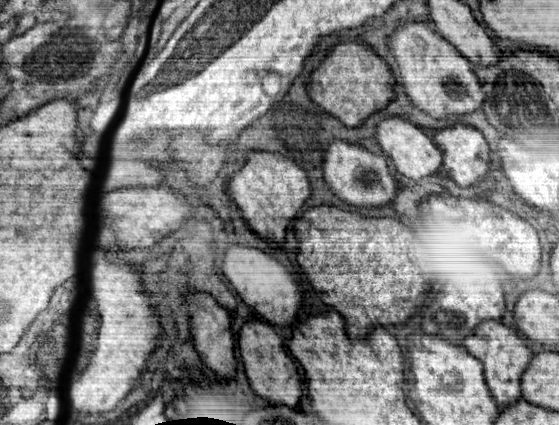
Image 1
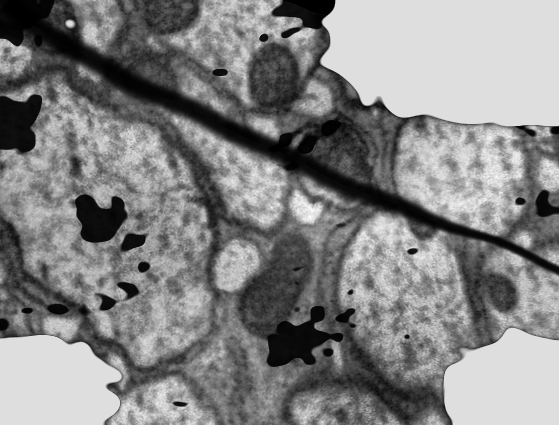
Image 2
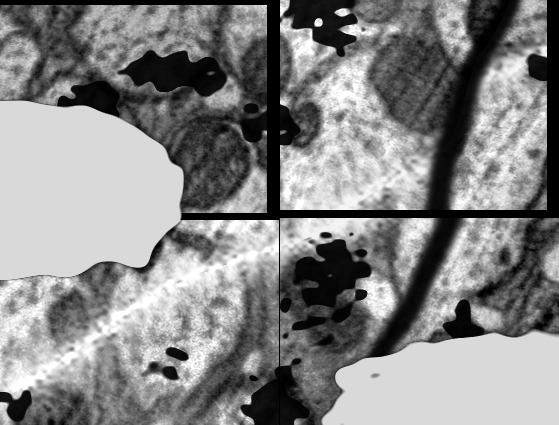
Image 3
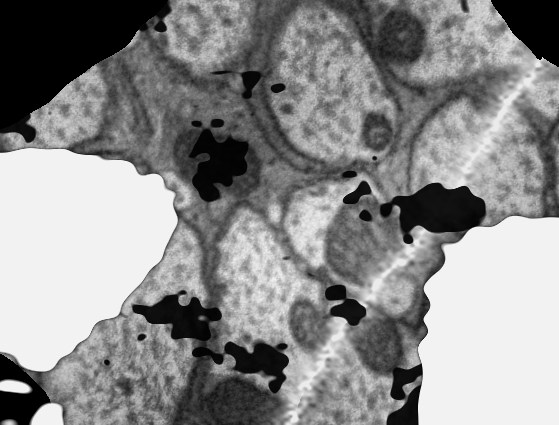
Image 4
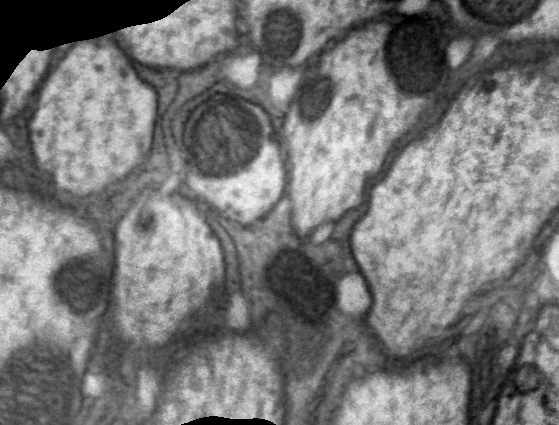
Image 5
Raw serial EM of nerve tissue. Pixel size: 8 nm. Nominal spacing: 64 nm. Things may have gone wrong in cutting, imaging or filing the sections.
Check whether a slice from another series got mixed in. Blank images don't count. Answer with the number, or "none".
1

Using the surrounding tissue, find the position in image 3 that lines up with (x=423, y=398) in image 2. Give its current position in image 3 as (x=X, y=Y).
(x=166, y=422)

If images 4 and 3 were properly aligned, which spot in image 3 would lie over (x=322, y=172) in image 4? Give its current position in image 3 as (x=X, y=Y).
(x=213, y=245)

